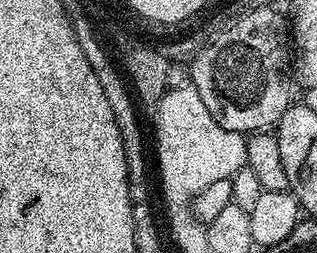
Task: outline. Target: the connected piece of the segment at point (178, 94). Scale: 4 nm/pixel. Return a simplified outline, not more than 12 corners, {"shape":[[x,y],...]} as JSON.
{"shape":[[169,86],[154,109],[164,199],[191,204],[245,166],[198,89]]}

